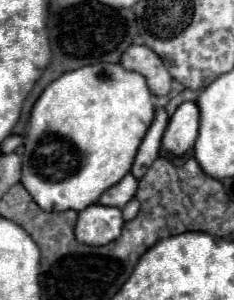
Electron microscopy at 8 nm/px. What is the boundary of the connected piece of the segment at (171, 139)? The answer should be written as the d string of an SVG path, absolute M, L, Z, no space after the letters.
M182 103L170 117L162 137L162 151L182 157L198 137L198 107L196 103Z

